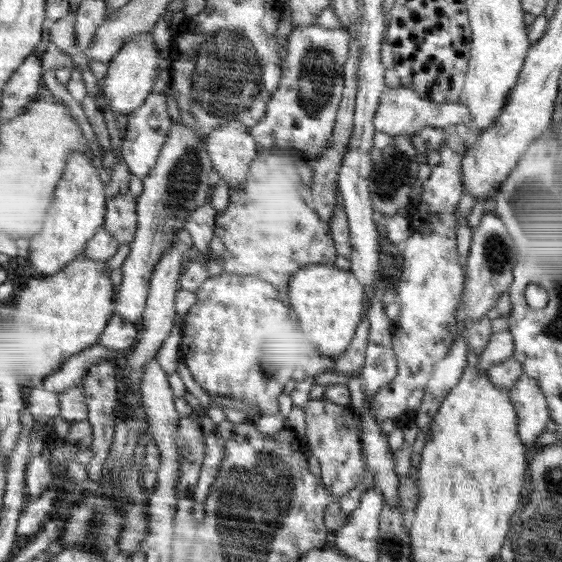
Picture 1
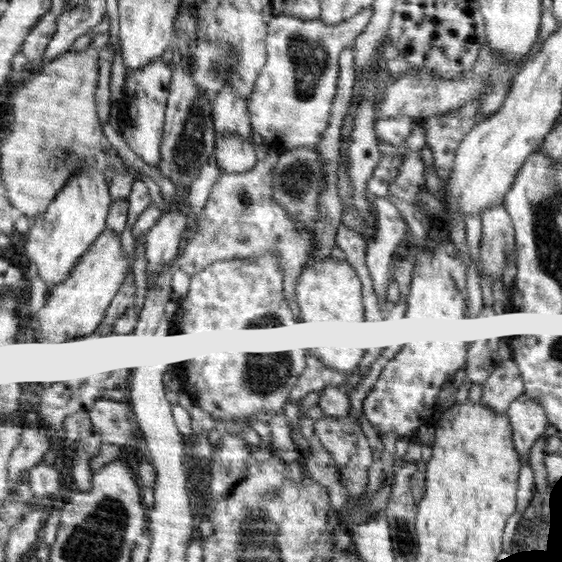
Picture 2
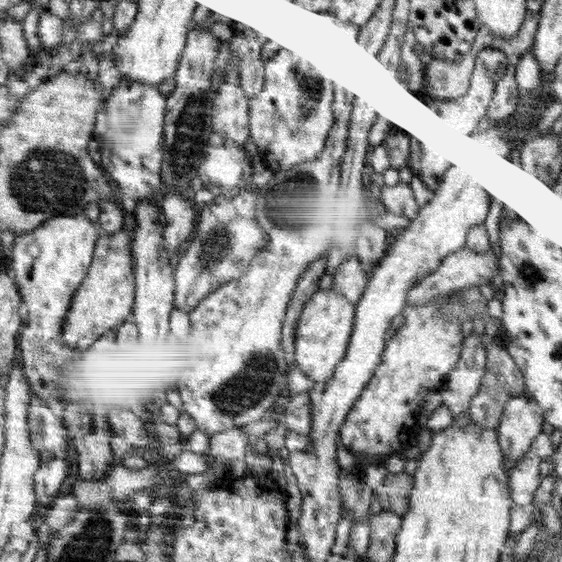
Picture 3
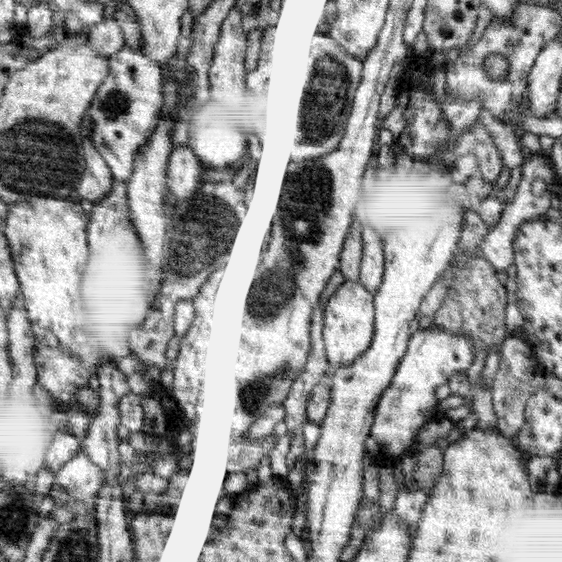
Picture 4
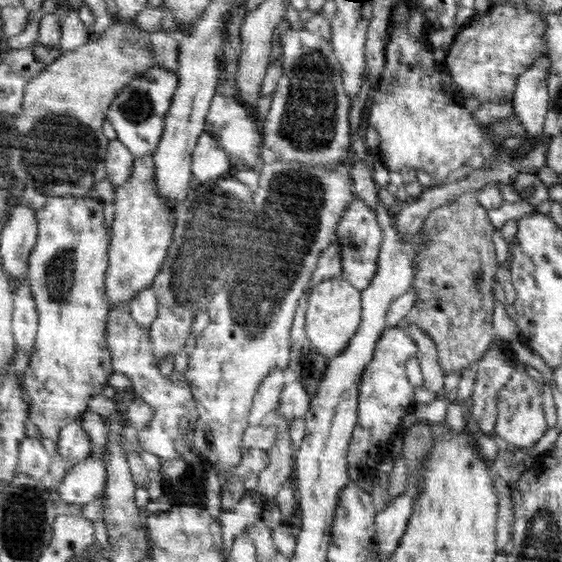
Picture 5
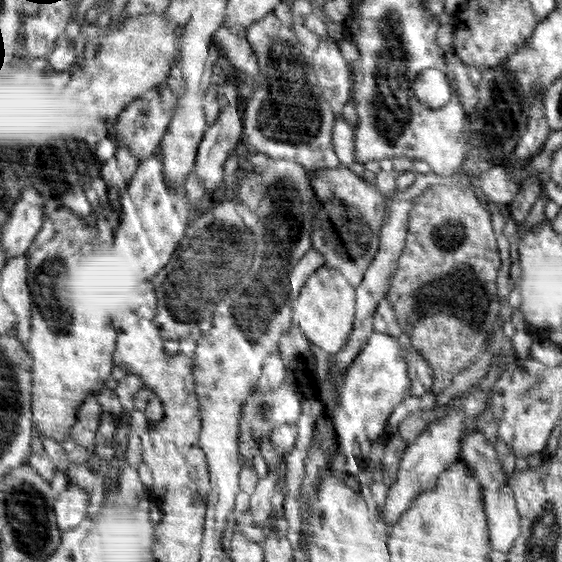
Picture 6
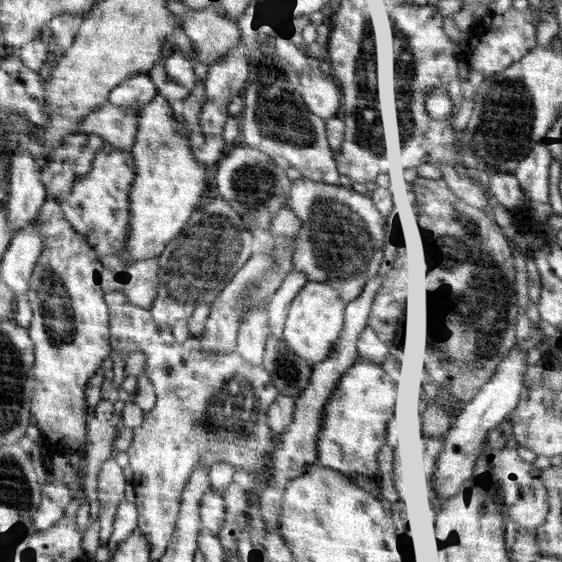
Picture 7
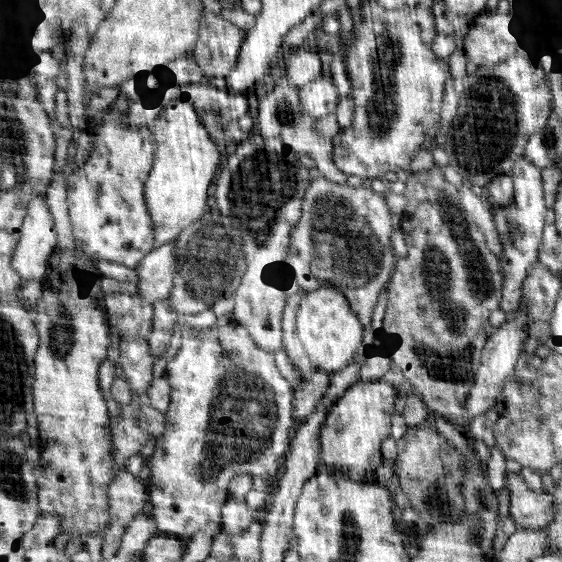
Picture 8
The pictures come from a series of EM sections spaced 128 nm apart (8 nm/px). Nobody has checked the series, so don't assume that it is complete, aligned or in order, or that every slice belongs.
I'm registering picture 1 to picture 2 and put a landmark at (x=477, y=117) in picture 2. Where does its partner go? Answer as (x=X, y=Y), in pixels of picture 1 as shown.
(x=468, y=131)

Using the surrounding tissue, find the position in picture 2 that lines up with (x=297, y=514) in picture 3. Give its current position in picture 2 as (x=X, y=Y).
(x=322, y=503)

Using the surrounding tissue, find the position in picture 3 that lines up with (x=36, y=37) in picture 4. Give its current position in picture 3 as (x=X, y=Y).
(x=45, y=57)

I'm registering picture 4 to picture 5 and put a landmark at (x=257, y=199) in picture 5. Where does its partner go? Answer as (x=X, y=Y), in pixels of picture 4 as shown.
(x=244, y=201)

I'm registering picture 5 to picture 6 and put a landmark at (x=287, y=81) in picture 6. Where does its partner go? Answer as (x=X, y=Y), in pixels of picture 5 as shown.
(x=303, y=89)

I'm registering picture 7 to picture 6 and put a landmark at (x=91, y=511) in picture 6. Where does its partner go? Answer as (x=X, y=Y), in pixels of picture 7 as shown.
(x=78, y=495)

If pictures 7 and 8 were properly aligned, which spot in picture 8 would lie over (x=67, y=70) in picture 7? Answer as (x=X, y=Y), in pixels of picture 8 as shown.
(x=81, y=71)

